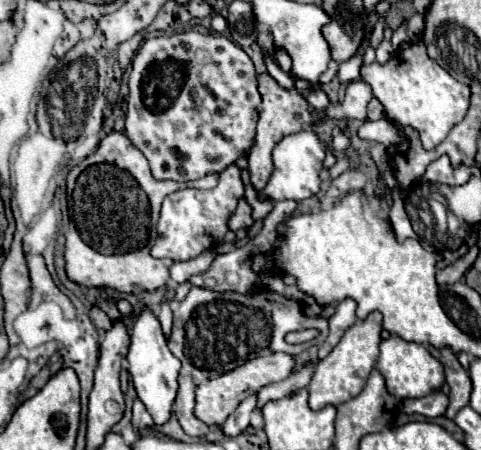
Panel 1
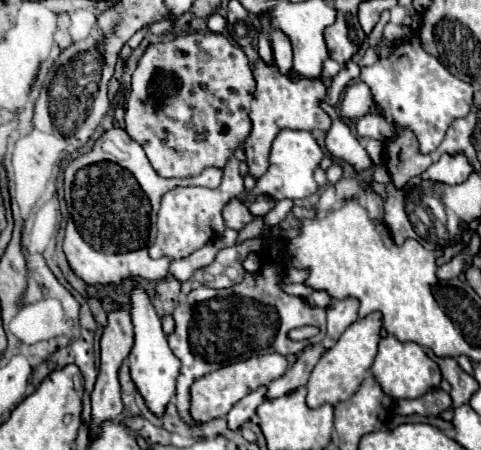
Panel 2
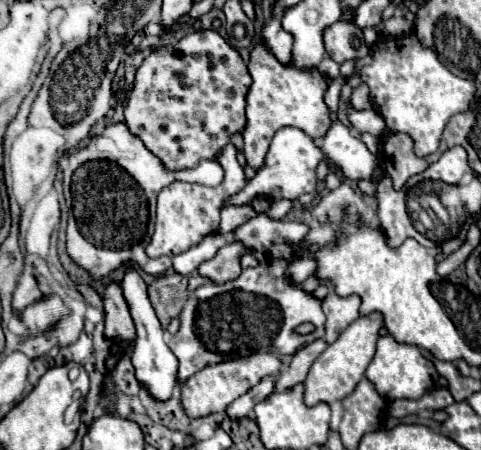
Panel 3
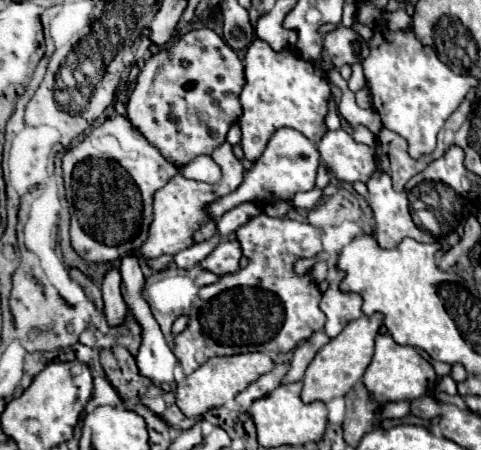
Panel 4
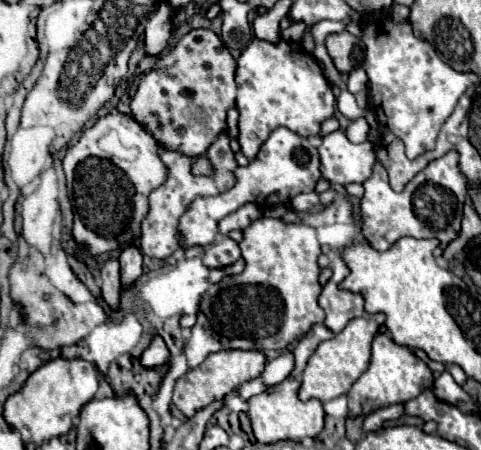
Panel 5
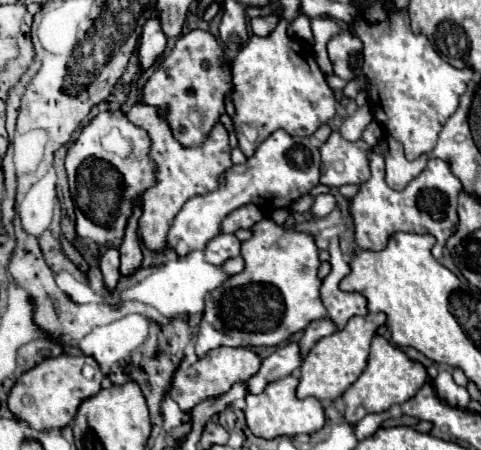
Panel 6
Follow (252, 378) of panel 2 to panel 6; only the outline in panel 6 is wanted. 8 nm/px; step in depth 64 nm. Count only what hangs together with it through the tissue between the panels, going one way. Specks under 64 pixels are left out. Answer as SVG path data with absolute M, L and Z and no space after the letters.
M224 346L216 348L216 350L208 352L202 360L188 366L186 370L176 372L176 376L172 380L170 398L182 408L182 412L188 414L196 404L200 404L208 398L222 396L236 382L246 382L250 376L254 376L260 370L260 364L262 364L260 356L256 352L252 352L250 348L224 348Z

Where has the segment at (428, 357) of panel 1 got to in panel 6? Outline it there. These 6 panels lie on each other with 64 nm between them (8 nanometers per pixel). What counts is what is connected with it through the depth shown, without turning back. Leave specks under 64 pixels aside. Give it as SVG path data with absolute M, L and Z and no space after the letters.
M374 336L372 338L372 348L370 348L370 358L366 370L360 374L360 378L344 392L344 402L346 402L346 412L344 418L348 424L360 422L366 414L374 412L384 412L392 404L404 404L410 400L424 384L428 382L428 372L420 362L410 360L398 346L388 342L384 336Z

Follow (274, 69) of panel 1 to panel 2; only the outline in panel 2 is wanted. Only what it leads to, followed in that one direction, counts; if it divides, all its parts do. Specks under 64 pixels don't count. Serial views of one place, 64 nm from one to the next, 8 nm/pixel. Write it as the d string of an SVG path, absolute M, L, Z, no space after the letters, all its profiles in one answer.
M261 35L258 40L258 54L267 65L274 64L271 44L266 35Z

